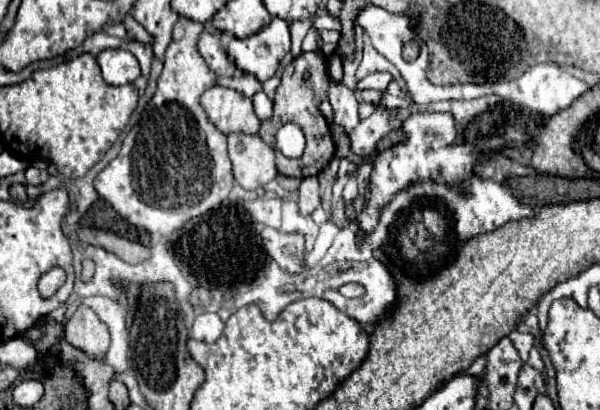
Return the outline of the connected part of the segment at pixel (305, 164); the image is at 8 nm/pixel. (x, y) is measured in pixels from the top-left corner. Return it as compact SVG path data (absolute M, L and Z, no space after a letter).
M320 51L302 53L292 61L292 65L294 65L296 73L308 75L308 81L288 81L288 77L282 77L282 83L276 89L276 97L274 97L274 115L262 123L260 137L264 141L274 141L274 133L280 125L296 123L306 135L306 153L302 159L288 159L282 153L276 153L276 167L282 175L302 179L304 171L306 171L306 177L318 175L334 157L334 149L336 149L334 139L332 139L332 133L330 133L330 127L328 127L324 115L320 113L320 103L328 97L330 75L328 75L328 57Z

